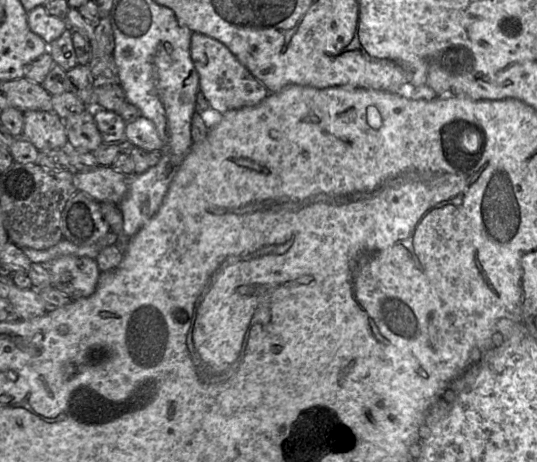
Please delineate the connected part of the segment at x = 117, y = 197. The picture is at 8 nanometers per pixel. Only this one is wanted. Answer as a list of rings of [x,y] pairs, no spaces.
[[[98,166],[87,172],[75,172],[74,184],[78,191],[91,196],[96,201],[112,202],[117,205],[128,190],[128,177],[111,166]]]

